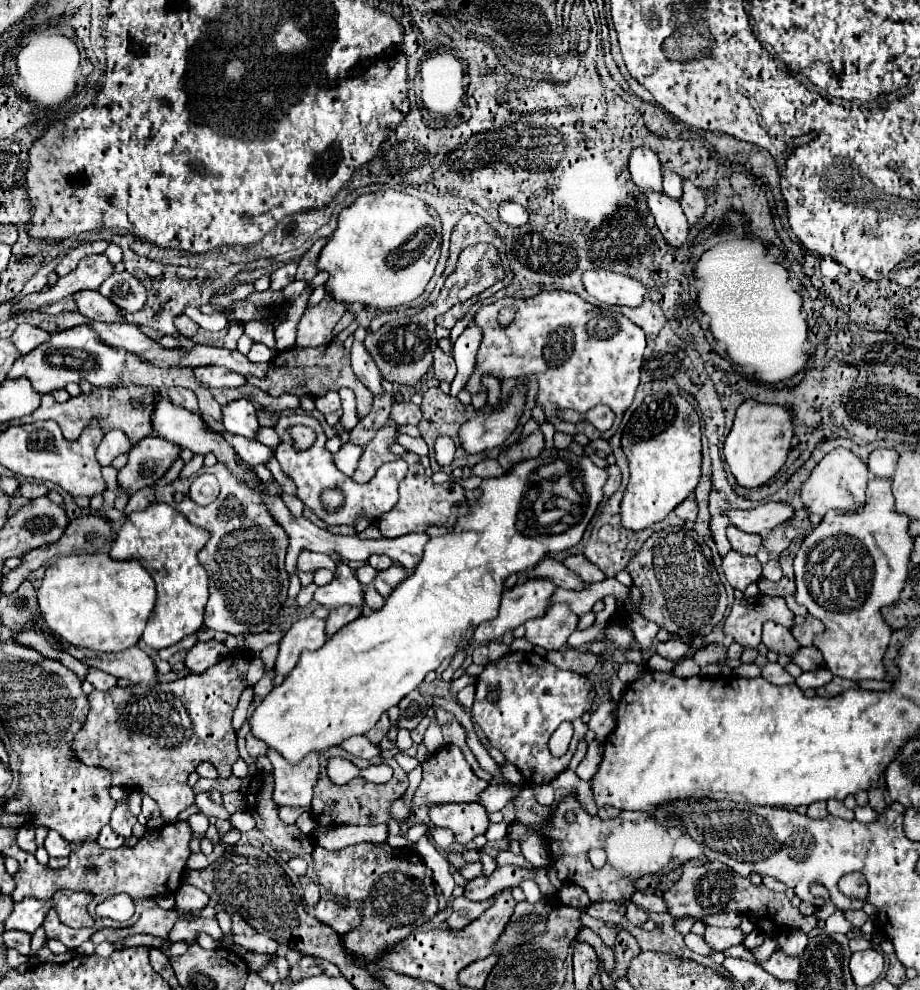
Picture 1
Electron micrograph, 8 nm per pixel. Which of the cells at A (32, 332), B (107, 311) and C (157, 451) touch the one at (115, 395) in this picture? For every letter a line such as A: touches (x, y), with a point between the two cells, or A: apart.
A: apart
B: apart
C: touches (142, 439)

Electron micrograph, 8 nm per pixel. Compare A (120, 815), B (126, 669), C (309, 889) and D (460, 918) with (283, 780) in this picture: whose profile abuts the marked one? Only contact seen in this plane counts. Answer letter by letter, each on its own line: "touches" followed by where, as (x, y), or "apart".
A: apart
B: apart
C: apart
D: apart

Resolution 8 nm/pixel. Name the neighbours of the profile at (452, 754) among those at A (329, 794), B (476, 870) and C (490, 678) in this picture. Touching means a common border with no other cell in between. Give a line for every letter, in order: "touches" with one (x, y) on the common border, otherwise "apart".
A: touches (390, 803)
B: apart
C: apart

